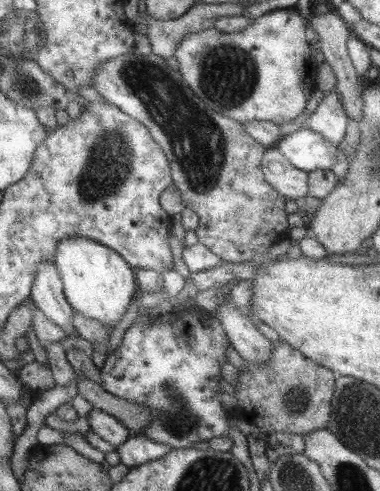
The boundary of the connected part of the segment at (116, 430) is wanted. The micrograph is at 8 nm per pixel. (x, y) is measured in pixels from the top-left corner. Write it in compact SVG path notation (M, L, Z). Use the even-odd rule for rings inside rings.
M92 407L85 417L89 429L113 447L122 444L132 434L115 416L99 408Z

